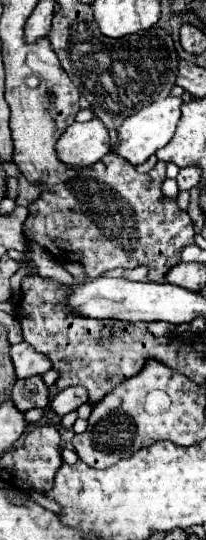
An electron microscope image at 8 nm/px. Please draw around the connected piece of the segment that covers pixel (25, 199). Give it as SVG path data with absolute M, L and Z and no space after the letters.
M18 174L18 198L16 204L20 206L28 206L30 202L34 202L40 194L40 184L30 184L22 174Z

